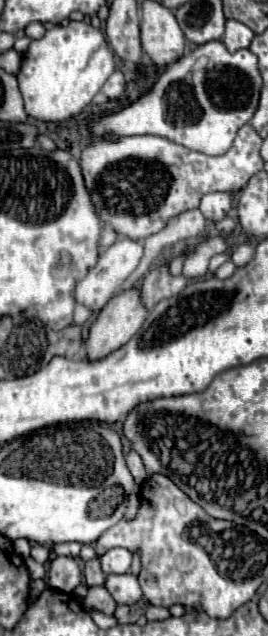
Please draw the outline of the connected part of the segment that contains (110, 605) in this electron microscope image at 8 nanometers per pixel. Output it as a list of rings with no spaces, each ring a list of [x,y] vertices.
[[[98,585],[98,587],[90,587],[88,595],[84,597],[84,607],[86,609],[102,611],[106,615],[112,615],[114,609],[116,609],[116,603],[114,603],[112,595],[106,591],[106,587],[104,585]]]

